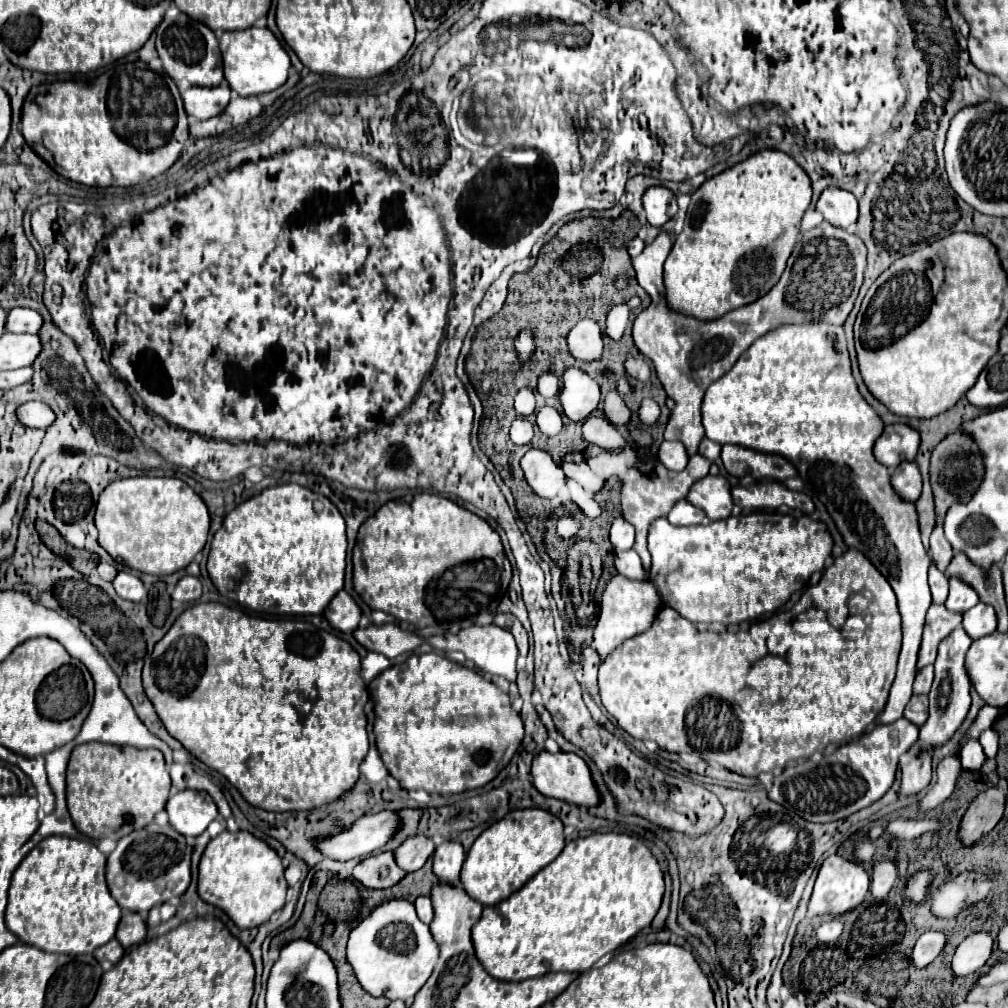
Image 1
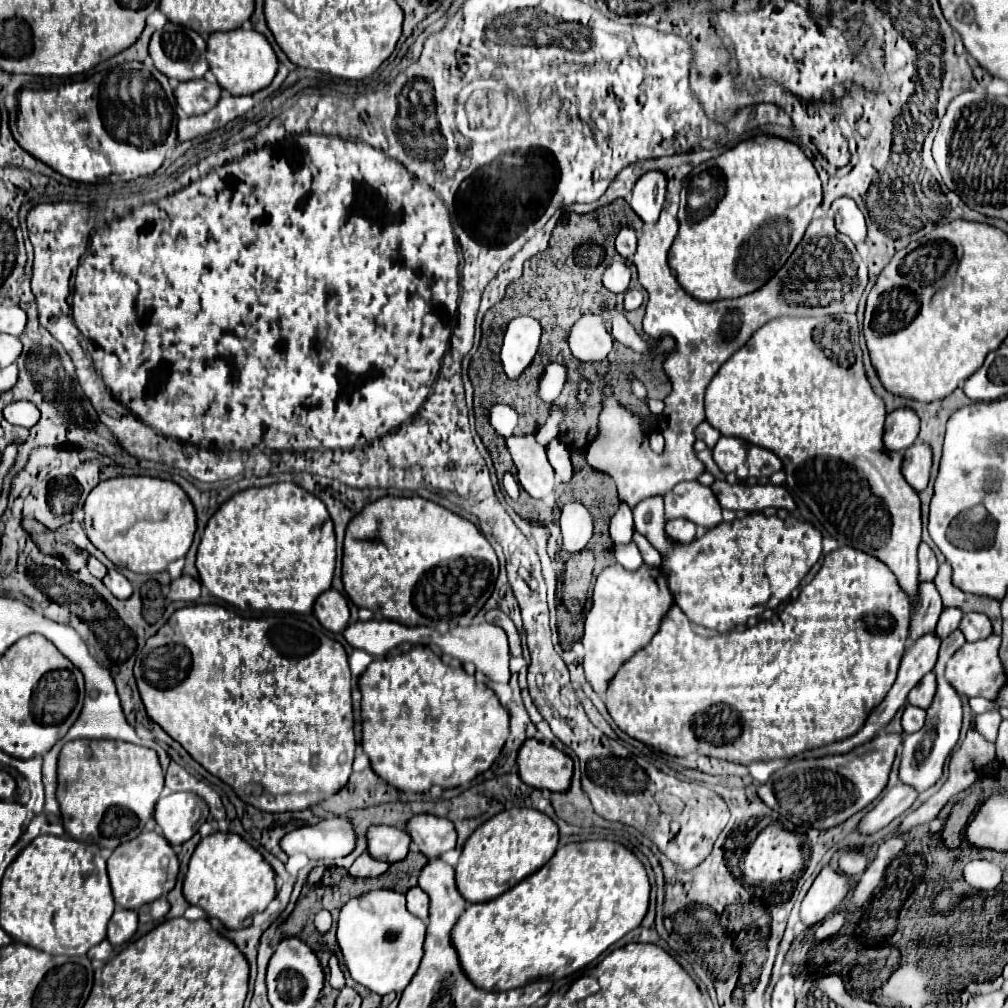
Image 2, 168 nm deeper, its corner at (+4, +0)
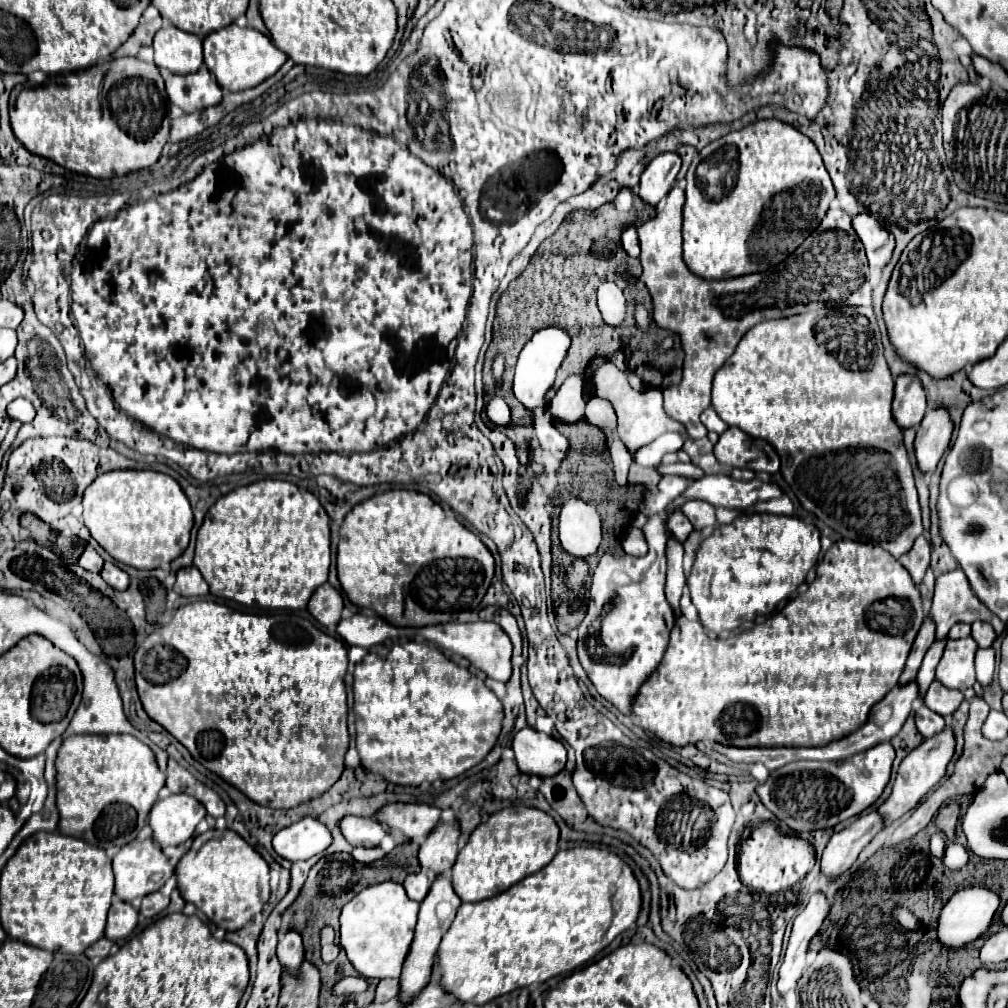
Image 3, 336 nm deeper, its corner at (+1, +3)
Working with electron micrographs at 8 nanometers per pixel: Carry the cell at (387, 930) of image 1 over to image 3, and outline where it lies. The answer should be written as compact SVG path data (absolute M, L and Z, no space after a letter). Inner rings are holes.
M381 882L375 886L367 886L355 898L351 898L341 910L341 948L347 952L347 958L355 966L355 970L365 978L377 978L377 980L399 978L415 936L417 914L419 904L411 902L405 888L397 882Z

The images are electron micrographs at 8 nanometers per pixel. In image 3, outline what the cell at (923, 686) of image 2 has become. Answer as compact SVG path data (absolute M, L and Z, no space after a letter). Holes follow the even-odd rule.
M933 680L931 686L929 686L929 690L923 696L925 706L931 708L933 712L941 714L943 718L949 718L955 712L955 708L959 708L961 700L963 700L961 692L945 688L943 684L939 684L939 680Z

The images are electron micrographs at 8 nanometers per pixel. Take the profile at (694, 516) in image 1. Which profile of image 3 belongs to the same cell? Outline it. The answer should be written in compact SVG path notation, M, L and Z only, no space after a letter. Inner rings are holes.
M675 512L669 522L667 522L667 528L669 528L669 534L677 540L677 542L685 542L689 538L689 534L693 532L693 526L691 522L687 520L687 516L683 516L681 512Z

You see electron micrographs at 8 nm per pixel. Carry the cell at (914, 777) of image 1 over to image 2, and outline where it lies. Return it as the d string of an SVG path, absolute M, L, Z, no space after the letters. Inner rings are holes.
M898 783L894 789L890 789L880 803L864 815L864 819L858 823L858 833L860 835L872 835L880 829L884 829L890 821L900 817L916 799L918 795L914 793L912 787Z

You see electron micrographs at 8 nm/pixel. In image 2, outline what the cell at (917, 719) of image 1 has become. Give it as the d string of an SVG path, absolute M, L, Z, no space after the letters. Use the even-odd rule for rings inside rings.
M906 705L904 715L902 715L902 727L908 735L920 731L924 727L924 721L926 721L926 711L924 709L914 707L914 705Z

